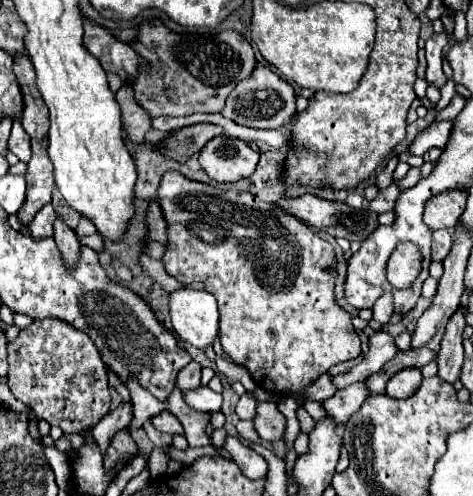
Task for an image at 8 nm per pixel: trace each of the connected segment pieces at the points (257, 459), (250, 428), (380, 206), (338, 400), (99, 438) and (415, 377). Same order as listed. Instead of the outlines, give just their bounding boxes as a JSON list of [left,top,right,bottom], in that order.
[[224,436,268,480],[238,420,260,442],[368,184,400,214],[324,382,368,424],[92,402,134,452],[386,368,422,398]]

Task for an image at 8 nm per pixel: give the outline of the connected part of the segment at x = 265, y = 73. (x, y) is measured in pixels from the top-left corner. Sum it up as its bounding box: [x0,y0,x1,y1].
[222,66,296,128]

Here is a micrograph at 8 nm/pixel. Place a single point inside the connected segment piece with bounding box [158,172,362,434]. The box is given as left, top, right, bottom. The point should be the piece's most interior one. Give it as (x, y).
(274, 279)

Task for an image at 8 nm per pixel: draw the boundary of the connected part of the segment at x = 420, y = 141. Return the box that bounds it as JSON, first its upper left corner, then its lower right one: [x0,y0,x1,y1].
[410,122,452,156]

